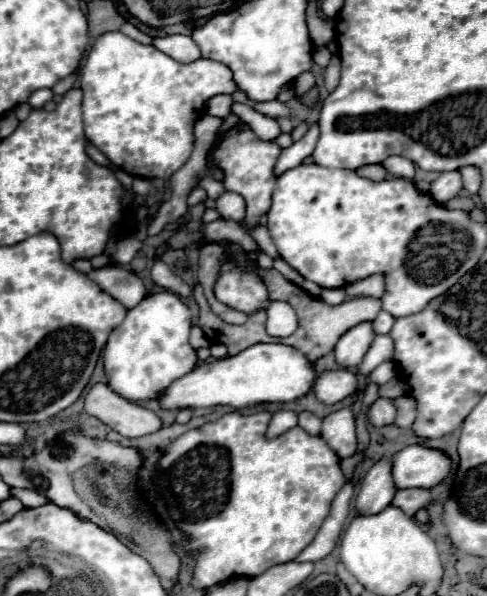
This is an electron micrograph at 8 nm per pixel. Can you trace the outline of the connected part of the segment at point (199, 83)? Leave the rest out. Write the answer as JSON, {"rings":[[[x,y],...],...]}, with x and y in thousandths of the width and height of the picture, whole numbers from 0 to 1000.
{"rings":[[[216,54],[166,114],[166,151],[179,235],[269,295],[343,302],[392,262],[396,211],[421,188],[421,171],[491,148],[478,121],[446,101],[405,97],[376,107],[310,74],[285,74],[248,54]]]}

